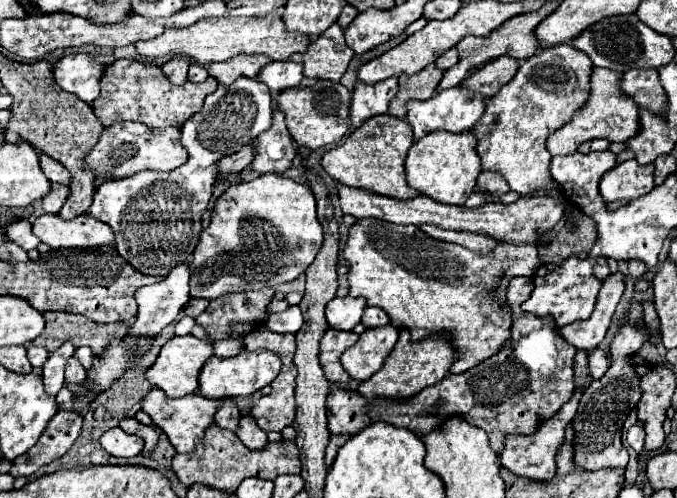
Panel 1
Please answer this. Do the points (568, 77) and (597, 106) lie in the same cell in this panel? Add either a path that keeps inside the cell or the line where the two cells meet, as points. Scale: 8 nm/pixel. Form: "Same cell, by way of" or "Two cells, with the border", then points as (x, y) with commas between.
Two cells, with the border (550, 136), (560, 127), (569, 123), (574, 118), (575, 112), (583, 109), (584, 105), (588, 102), (591, 95), (593, 67)

